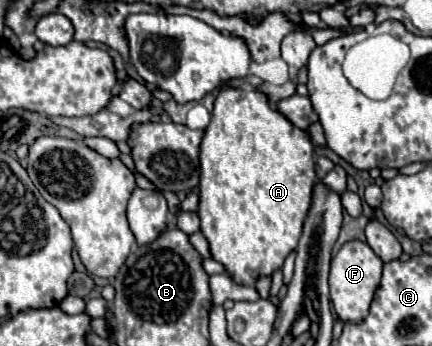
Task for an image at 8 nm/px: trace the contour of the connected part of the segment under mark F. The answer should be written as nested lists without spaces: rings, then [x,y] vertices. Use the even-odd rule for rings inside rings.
[[[347,242],[341,246],[337,256],[331,260],[331,274],[329,274],[329,288],[331,288],[331,302],[337,312],[337,318],[347,324],[355,322],[361,324],[371,308],[375,292],[381,284],[383,262],[381,258],[369,248],[365,242]]]

